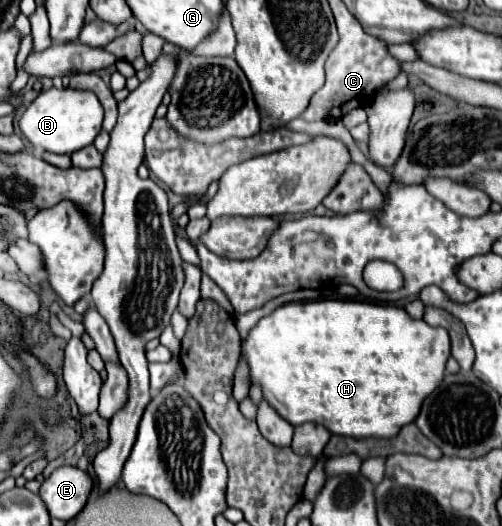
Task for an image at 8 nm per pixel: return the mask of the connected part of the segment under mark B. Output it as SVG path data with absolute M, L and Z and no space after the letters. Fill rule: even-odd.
M47 89L41 91L39 97L27 107L23 113L19 127L23 131L23 137L33 145L35 151L51 151L51 153L73 153L77 149L83 149L93 143L93 139L99 135L103 123L103 105L91 91L83 89Z

